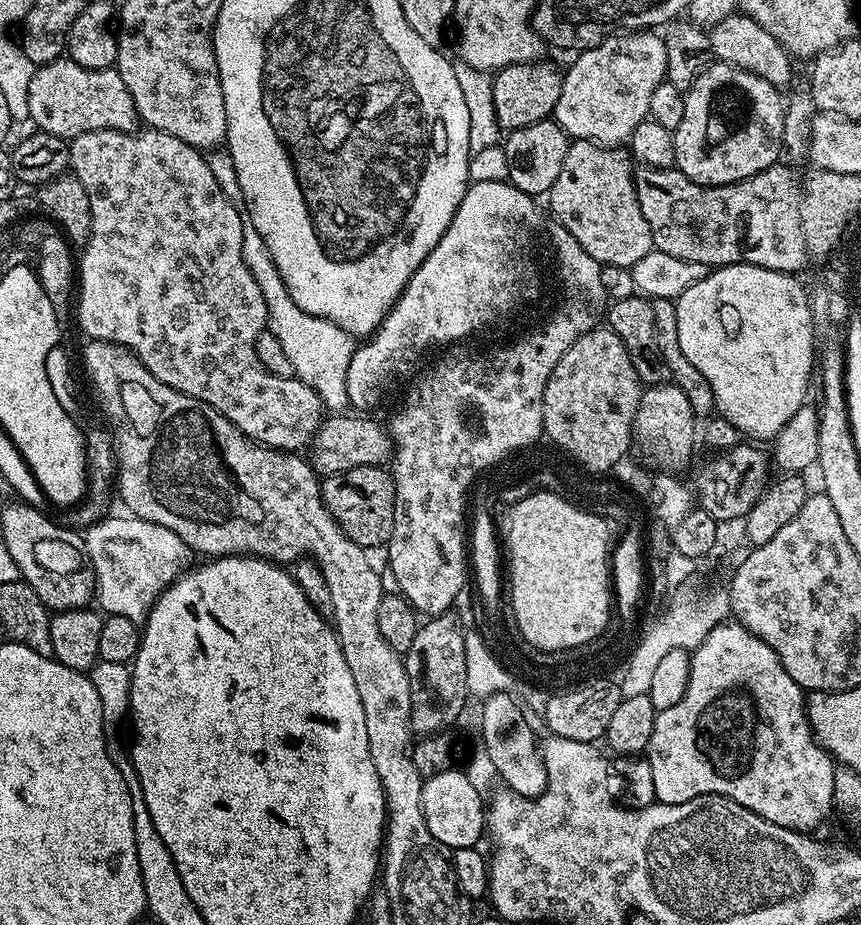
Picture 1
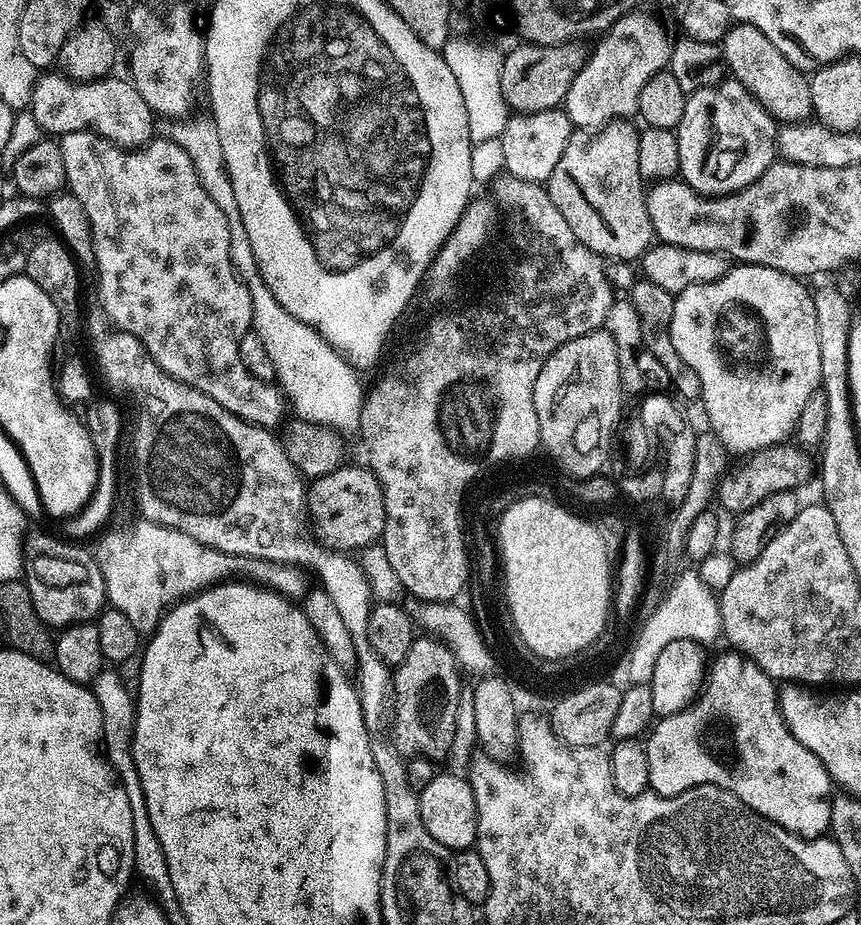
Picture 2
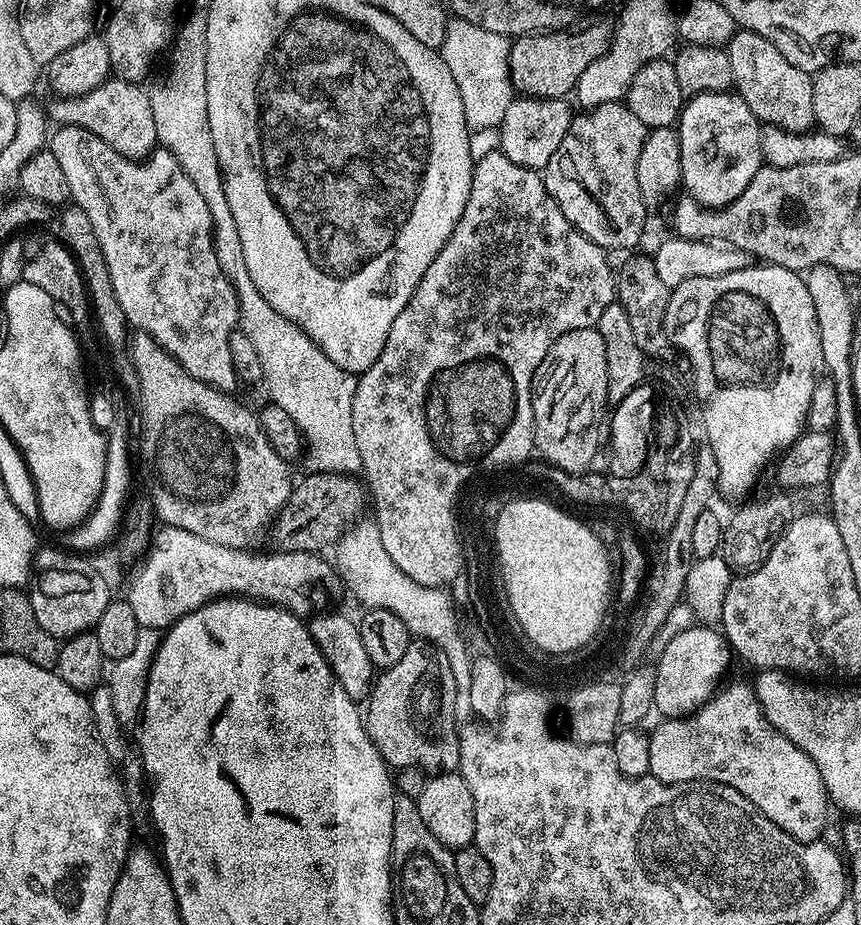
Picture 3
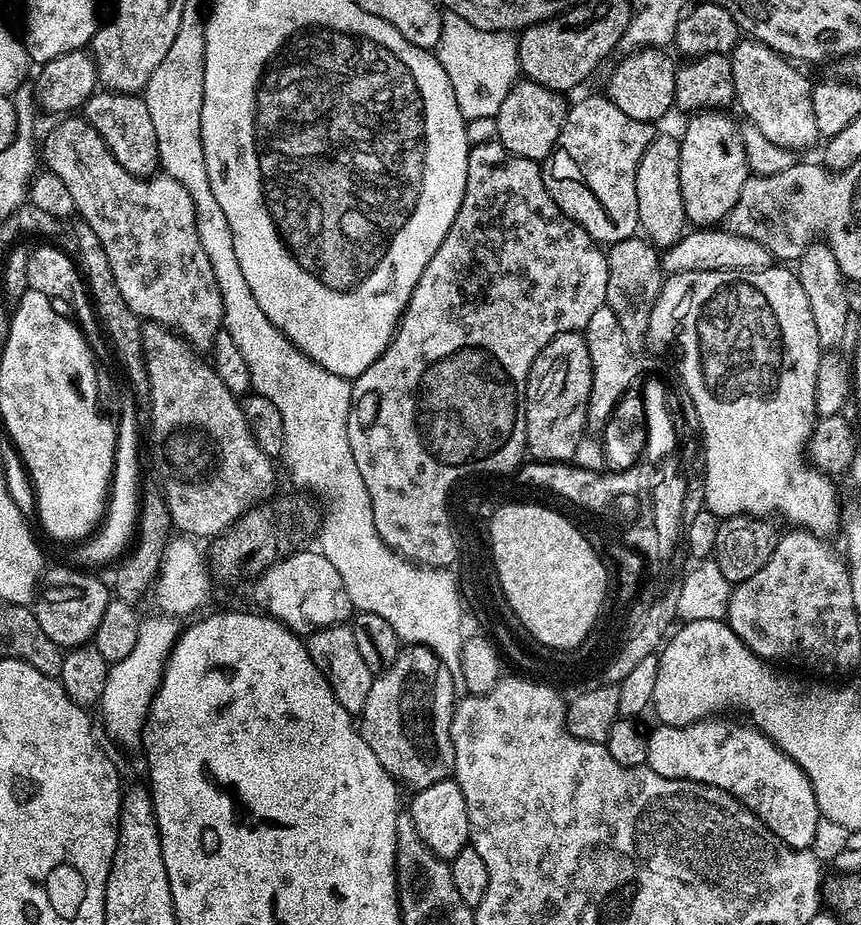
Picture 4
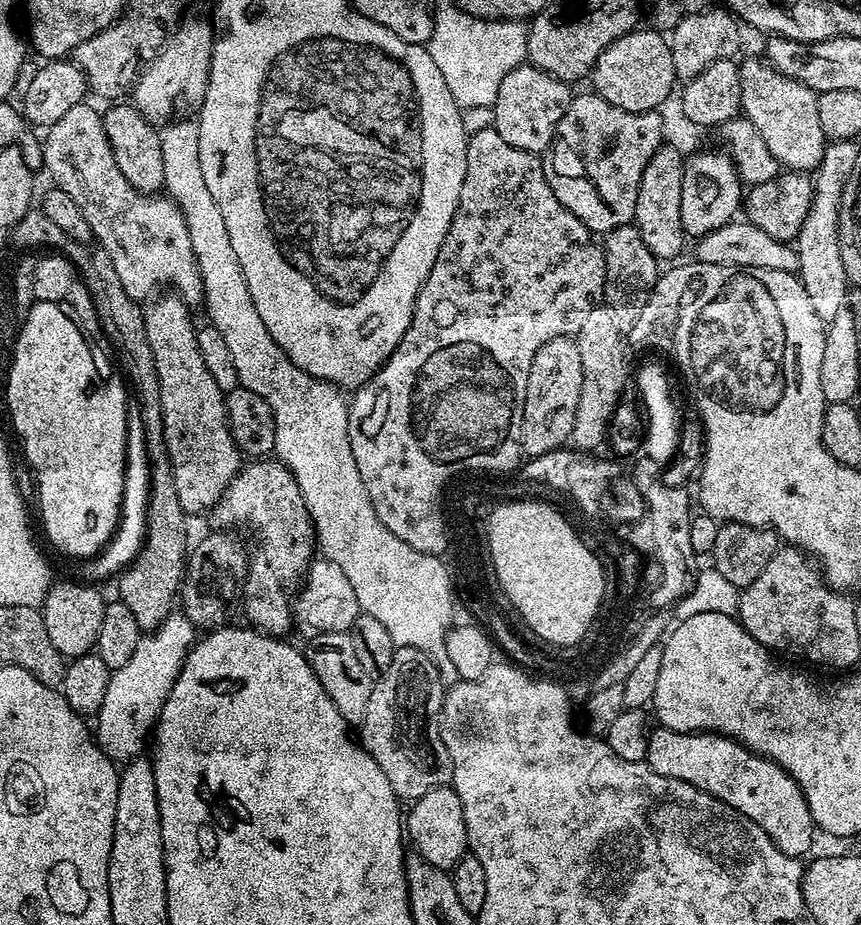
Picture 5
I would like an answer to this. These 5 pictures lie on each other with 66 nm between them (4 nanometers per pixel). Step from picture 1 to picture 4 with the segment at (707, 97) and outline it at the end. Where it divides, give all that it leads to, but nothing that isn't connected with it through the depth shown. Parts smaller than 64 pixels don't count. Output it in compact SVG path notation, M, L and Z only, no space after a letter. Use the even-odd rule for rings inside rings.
M705 110L689 115L688 125L680 142L680 181L682 182L682 202L689 221L696 226L716 226L727 217L728 211L738 202L742 186L750 175L746 162L746 150L742 146L740 124L728 117L724 110Z

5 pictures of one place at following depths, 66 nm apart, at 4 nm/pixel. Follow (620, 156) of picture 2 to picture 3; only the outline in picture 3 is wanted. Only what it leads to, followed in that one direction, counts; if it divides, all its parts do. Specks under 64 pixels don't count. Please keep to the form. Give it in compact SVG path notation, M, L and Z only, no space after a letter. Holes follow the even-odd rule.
M606 102L597 108L581 111L573 115L566 138L562 138L562 146L554 150L554 158L550 158L542 170L546 190L554 202L558 202L562 214L566 214L582 235L605 250L632 248L644 236L644 223L650 216L650 209L644 205L638 190L638 154L642 154L649 131L642 118L638 118L638 114L628 109L624 102Z

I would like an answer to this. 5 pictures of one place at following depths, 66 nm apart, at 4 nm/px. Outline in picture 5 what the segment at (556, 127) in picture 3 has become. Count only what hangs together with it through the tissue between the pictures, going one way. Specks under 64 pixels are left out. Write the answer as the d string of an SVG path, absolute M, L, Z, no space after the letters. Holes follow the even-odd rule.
M527 62L510 70L502 78L501 85L498 87L497 98L491 104L491 110L494 114L494 127L496 133L502 138L502 142L510 142L510 146L518 146L518 150L537 154L547 153L552 146L552 139L556 137L558 122L565 110L568 109L568 104L574 95L573 89L568 88L571 87L565 81L554 78L543 72L541 68L536 68Z

